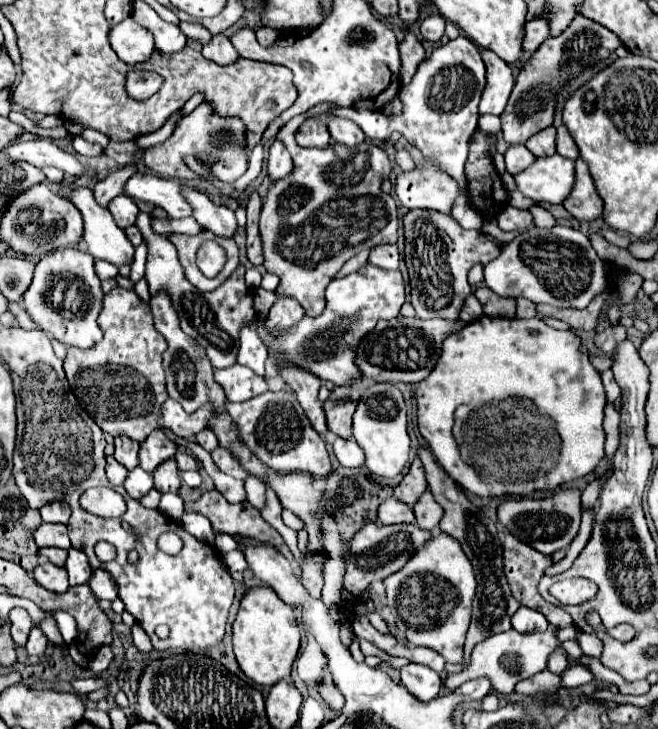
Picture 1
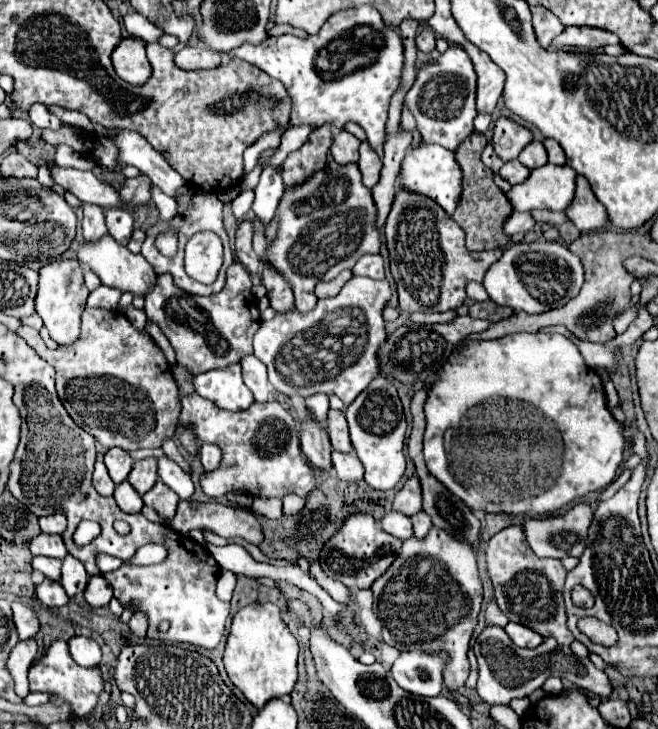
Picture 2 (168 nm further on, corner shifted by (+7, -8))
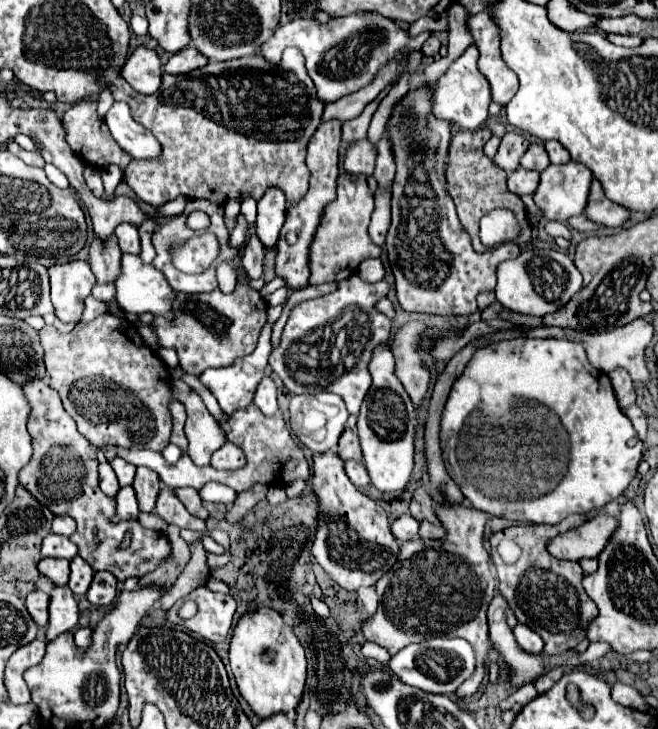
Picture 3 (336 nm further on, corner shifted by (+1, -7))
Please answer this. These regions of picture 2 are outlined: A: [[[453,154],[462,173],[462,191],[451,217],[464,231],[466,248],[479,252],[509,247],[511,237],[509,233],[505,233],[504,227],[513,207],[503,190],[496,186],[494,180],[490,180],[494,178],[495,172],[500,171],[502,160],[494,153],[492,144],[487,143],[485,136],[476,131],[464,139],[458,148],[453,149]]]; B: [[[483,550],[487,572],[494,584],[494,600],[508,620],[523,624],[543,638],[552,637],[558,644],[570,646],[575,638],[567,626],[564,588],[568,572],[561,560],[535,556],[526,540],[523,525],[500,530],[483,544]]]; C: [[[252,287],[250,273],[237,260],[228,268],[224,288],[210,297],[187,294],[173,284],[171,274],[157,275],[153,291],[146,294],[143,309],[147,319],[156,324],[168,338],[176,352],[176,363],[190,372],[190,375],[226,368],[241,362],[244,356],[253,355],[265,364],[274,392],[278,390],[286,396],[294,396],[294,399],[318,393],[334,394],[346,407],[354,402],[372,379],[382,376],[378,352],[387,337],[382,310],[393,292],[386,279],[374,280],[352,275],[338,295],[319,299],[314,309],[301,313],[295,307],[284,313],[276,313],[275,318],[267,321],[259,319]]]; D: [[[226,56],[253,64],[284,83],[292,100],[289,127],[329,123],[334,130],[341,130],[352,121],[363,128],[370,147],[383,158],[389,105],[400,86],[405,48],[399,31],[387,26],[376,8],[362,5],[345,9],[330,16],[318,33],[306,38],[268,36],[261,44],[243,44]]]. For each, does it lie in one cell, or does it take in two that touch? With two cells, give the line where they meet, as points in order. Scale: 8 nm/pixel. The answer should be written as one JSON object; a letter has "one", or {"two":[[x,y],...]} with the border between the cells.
{"A":{"two":[[487,143],[481,151],[480,159],[495,171]]},"B":"one","C":{"two":[[261,321],[252,336],[253,354]]},"D":"one"}

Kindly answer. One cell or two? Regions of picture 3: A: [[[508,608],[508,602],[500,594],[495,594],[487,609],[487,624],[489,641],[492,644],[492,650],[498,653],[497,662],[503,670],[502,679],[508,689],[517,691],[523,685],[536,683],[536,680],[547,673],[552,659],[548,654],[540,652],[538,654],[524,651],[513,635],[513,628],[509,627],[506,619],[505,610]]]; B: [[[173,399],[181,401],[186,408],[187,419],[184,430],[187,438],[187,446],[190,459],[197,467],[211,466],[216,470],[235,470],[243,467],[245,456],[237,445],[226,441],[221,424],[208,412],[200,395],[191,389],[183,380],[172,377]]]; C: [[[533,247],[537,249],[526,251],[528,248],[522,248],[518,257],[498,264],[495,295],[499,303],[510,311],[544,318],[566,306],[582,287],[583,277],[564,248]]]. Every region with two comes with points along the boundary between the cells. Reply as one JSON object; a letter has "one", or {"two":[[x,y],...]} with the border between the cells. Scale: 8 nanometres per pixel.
{"A":"one","B":{"two":[[227,442],[210,456],[209,465]]},"C":"one"}

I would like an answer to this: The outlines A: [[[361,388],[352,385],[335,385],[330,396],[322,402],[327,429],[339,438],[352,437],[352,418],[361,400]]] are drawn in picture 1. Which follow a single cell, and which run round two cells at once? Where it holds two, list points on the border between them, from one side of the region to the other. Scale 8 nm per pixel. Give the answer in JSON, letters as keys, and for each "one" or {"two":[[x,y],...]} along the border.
{"A":"one"}

